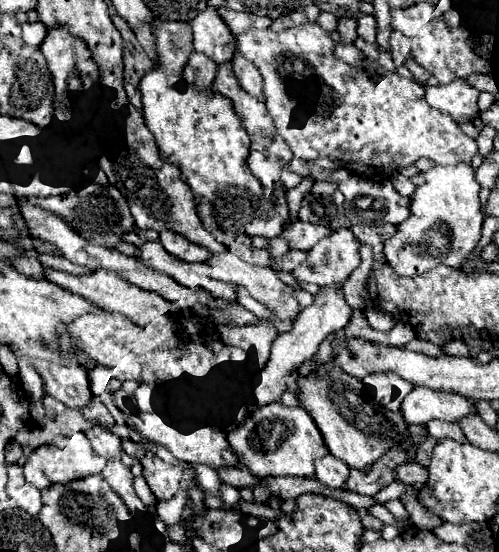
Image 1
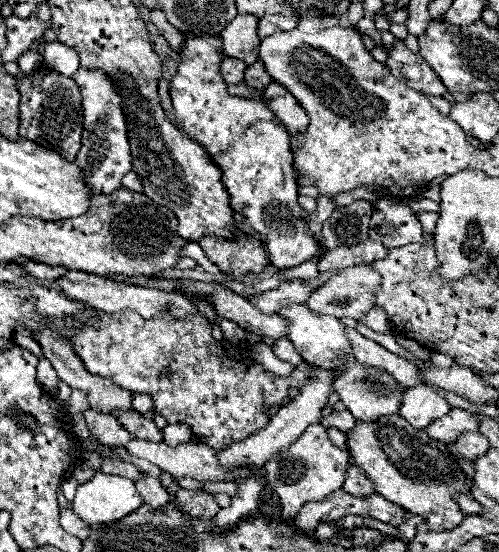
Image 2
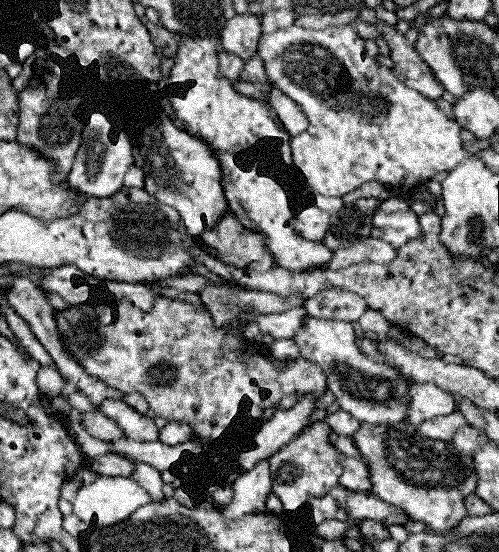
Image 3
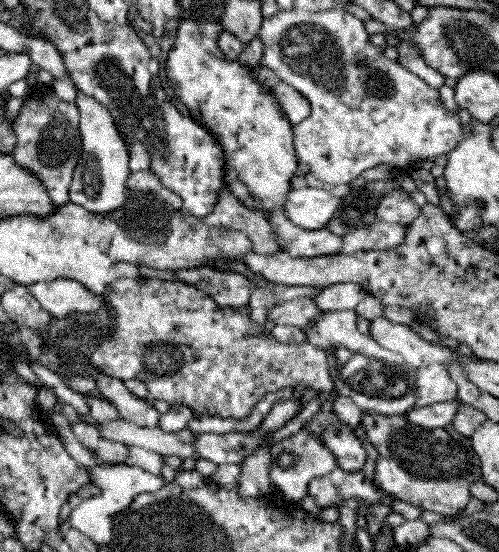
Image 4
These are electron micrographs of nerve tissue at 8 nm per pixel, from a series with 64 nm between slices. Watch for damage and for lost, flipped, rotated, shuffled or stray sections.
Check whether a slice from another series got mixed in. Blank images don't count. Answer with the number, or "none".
none

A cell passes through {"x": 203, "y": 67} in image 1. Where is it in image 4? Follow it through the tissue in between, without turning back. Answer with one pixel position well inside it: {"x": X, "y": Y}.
{"x": 232, "y": 48}

